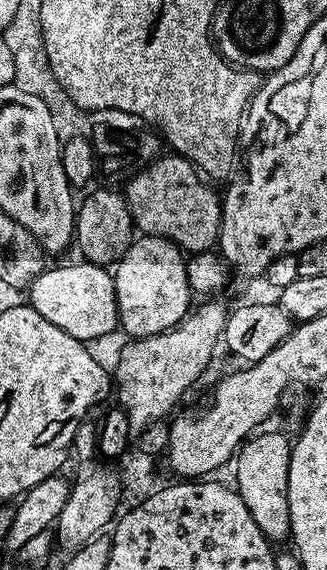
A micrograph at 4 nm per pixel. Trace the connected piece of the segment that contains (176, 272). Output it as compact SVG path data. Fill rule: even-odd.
M144 234L138 235L121 255L112 273L117 318L123 332L125 328L126 337L140 338L165 332L191 311L195 294L187 282L186 259L186 253L167 238Z

